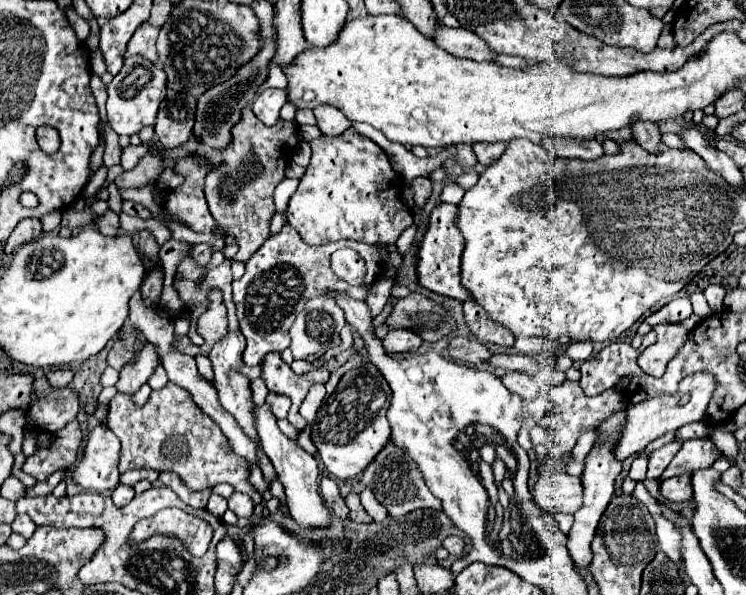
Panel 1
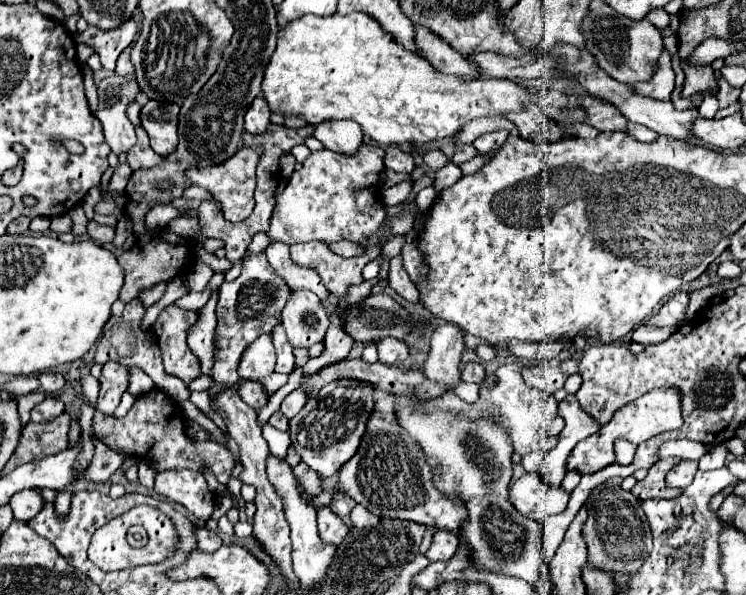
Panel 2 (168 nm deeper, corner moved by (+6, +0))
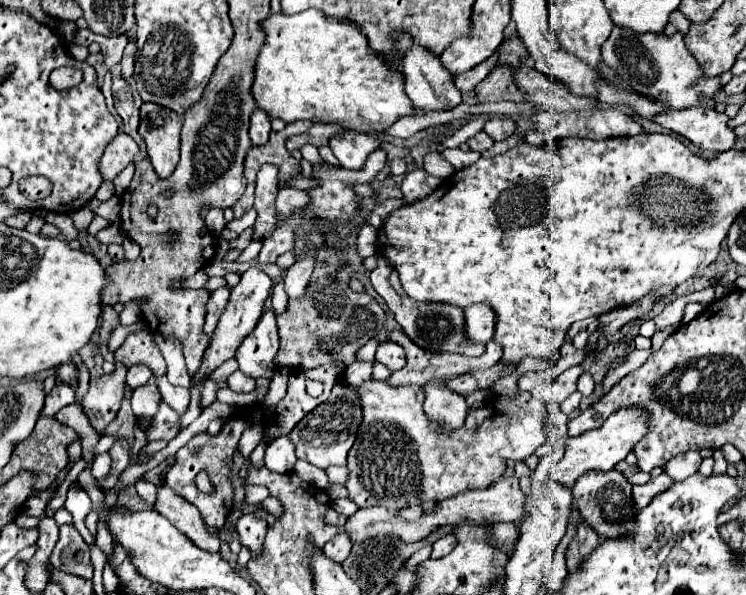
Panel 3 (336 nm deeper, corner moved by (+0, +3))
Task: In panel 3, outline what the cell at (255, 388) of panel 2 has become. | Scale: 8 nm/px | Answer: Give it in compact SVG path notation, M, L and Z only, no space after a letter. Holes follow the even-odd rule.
M233 372L231 376L229 376L229 388L231 390L235 390L235 392L253 392L255 388L257 388L257 384L255 384L255 378L251 378L251 376L245 376L243 372Z

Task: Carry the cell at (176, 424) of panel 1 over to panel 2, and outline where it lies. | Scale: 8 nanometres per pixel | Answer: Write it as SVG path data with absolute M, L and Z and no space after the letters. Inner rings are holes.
M151 389L149 393L137 397L135 405L129 409L129 413L121 419L115 419L111 415L103 415L95 411L95 433L97 437L111 449L125 451L129 455L135 455L139 459L155 461L157 471L165 469L193 469L199 471L201 465L209 465L219 479L219 483L227 485L231 471L235 467L235 459L229 449L213 443L213 441L193 441L185 433L185 423L181 417L179 405L165 395L161 389Z

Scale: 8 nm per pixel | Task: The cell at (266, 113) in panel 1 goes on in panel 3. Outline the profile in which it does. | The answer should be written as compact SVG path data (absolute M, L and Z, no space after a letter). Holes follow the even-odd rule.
M255 108L251 114L251 128L249 128L249 136L251 136L253 146L265 144L269 138L269 132L271 132L271 118L267 116L265 110Z

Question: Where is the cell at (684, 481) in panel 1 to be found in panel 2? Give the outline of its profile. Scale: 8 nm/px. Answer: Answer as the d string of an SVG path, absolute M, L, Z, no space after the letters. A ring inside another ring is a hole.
M679 461L669 473L667 473L667 485L669 487L677 487L677 489L685 489L697 471L697 461Z

